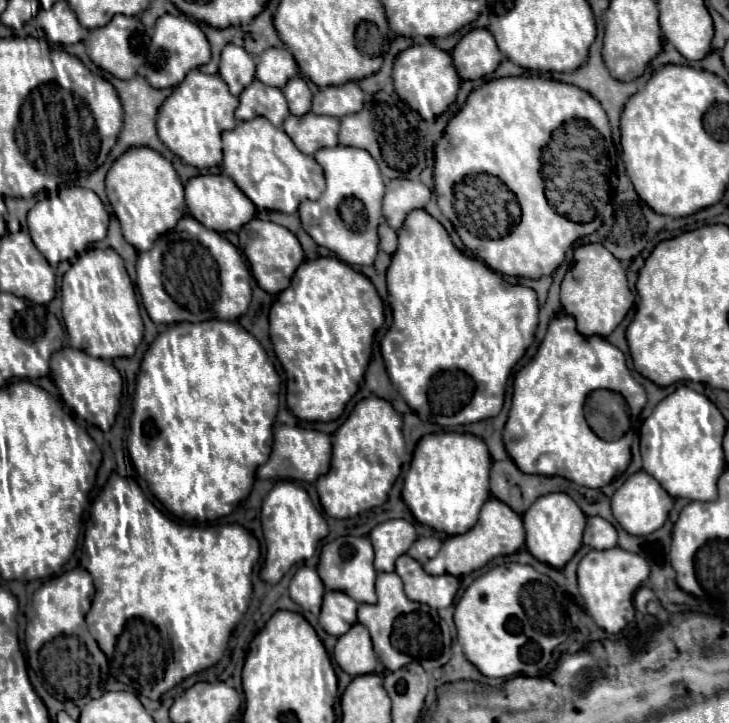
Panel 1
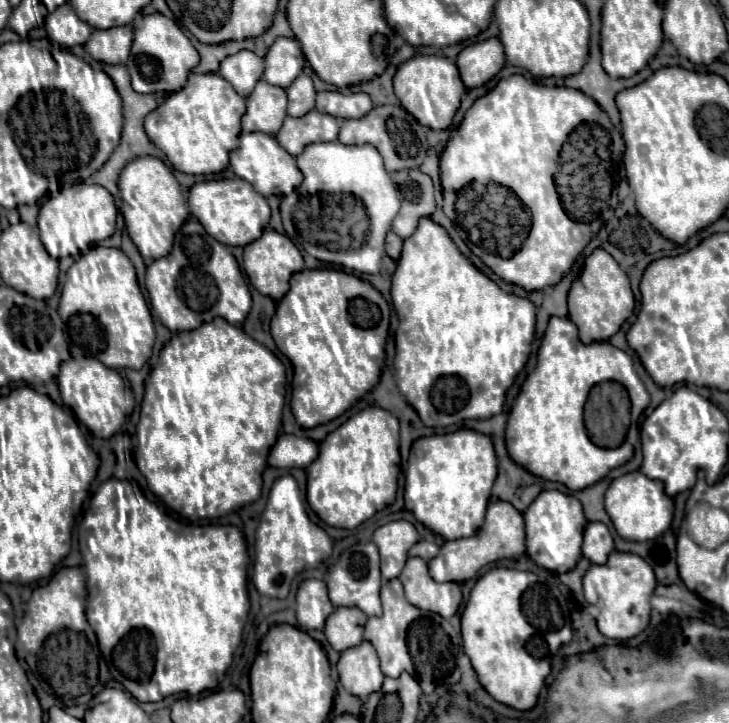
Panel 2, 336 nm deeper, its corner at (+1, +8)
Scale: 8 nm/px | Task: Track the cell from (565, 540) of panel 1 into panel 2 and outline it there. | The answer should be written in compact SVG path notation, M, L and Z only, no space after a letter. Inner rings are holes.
M559 490L541 492L533 504L525 510L525 530L527 530L527 554L529 558L551 572L563 574L575 568L581 558L581 544L583 544L583 530L587 518L583 514L581 502L569 494Z

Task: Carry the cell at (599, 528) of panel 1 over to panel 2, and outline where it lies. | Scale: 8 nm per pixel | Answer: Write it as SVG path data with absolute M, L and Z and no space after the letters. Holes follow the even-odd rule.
M589 522L585 528L583 556L593 564L605 564L613 552L613 538L603 522Z

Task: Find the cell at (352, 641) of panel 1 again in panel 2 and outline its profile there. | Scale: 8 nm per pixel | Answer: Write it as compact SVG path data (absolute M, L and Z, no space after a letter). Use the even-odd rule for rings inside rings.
M363 640L363 644L359 644L357 648L343 652L337 670L343 688L361 700L365 700L373 692L379 692L385 678L379 670L377 652L367 640Z

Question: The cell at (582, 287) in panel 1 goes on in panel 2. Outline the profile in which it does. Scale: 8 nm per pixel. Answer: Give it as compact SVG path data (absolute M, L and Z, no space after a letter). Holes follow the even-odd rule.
M597 248L583 266L581 276L573 282L569 290L569 320L579 328L579 338L583 344L605 342L619 332L621 324L633 314L635 298L627 274L619 268L609 252Z

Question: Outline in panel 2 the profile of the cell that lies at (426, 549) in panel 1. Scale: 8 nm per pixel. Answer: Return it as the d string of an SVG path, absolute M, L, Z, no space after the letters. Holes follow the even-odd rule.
M419 540L415 546L413 546L413 552L409 552L409 556L419 556L423 558L425 562L429 562L431 558L435 558L439 554L439 546L433 544L433 542L427 542L427 540Z

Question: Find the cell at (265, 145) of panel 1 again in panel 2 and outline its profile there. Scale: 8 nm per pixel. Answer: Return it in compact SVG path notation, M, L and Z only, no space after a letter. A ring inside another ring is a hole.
M243 132L239 136L239 148L231 152L231 168L233 172L253 184L253 188L263 196L285 196L301 184L301 172L295 164L295 158L285 152L273 136L265 136L261 132Z

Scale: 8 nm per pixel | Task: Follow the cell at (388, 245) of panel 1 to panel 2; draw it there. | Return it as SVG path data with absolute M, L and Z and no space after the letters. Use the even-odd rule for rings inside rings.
M389 232L389 234L387 234L387 240L385 240L387 256L393 258L393 260L399 260L399 256L401 256L401 248L403 248L403 240L401 240L395 232Z

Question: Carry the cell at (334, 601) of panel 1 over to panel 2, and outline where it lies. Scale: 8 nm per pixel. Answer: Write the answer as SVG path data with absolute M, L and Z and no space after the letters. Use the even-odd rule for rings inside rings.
M337 608L325 624L325 638L337 652L345 652L363 642L367 616L359 608Z

